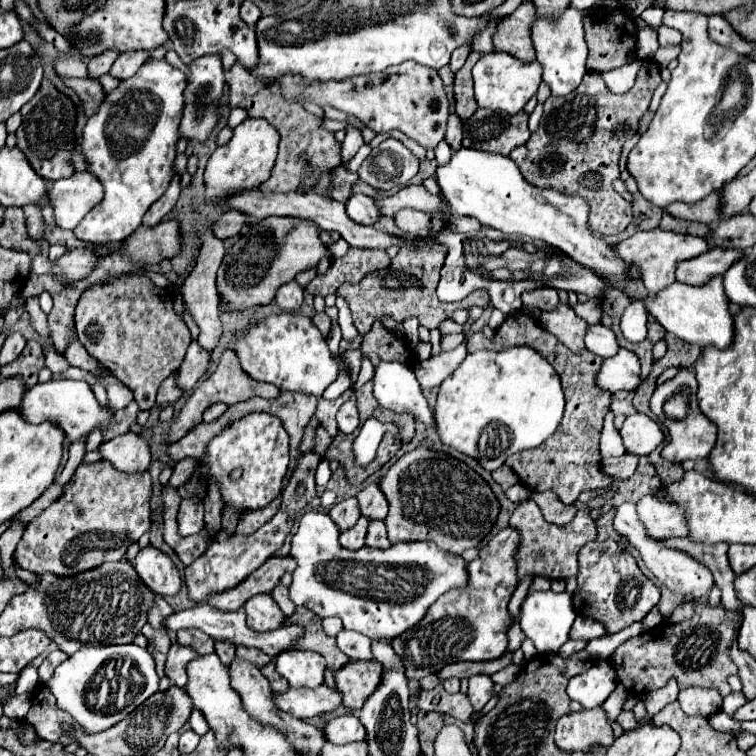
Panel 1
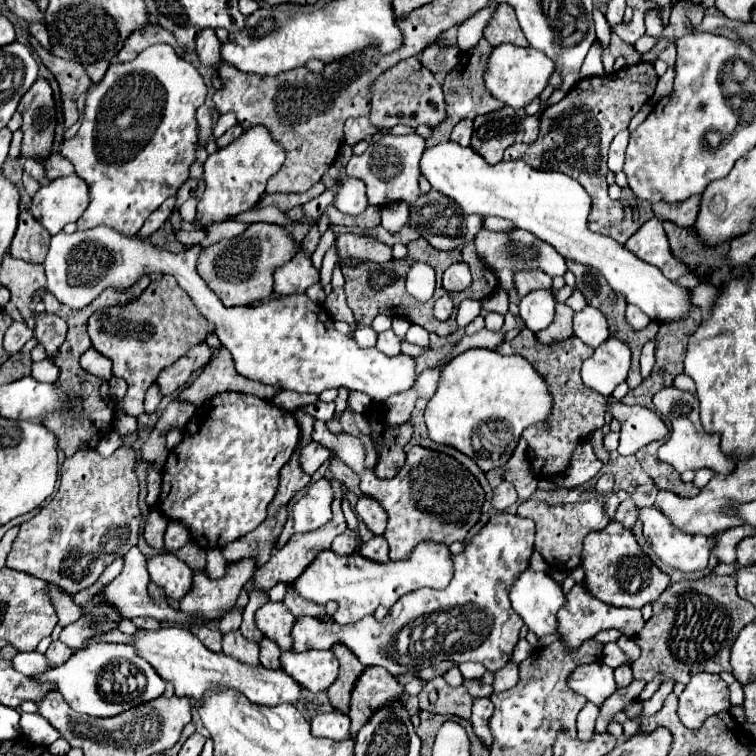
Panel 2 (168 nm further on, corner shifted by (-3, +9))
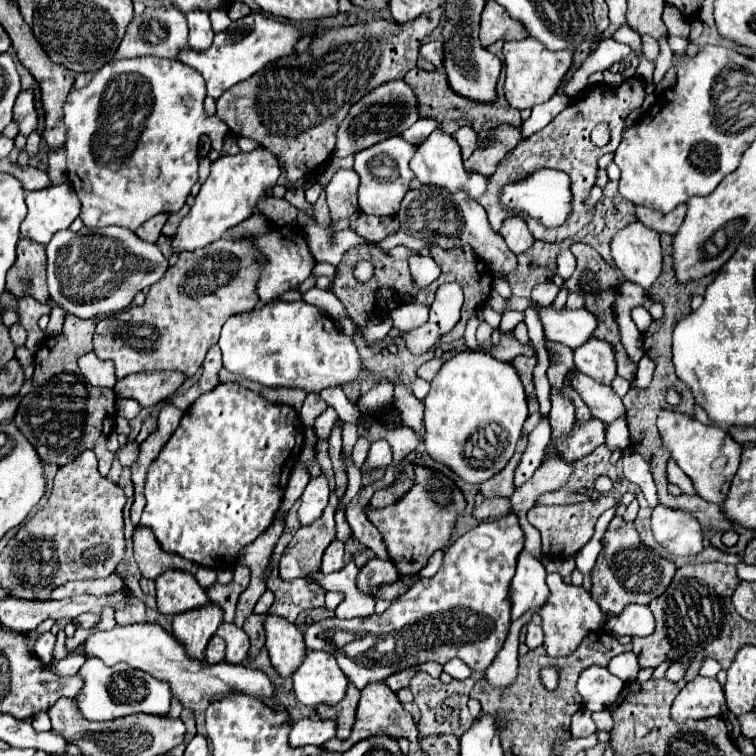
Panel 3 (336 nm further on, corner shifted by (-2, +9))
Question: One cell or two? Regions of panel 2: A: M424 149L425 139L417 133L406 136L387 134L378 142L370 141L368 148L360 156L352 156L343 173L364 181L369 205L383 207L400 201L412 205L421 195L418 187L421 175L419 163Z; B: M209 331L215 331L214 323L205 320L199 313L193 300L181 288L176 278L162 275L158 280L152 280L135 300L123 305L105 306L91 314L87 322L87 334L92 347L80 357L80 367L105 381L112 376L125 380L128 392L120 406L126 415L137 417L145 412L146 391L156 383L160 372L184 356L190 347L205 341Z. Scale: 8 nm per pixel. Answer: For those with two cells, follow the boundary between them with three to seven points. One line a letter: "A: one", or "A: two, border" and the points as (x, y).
A: one
B: two, border (92, 347), (97, 349), (111, 362), (111, 373), (113, 375)

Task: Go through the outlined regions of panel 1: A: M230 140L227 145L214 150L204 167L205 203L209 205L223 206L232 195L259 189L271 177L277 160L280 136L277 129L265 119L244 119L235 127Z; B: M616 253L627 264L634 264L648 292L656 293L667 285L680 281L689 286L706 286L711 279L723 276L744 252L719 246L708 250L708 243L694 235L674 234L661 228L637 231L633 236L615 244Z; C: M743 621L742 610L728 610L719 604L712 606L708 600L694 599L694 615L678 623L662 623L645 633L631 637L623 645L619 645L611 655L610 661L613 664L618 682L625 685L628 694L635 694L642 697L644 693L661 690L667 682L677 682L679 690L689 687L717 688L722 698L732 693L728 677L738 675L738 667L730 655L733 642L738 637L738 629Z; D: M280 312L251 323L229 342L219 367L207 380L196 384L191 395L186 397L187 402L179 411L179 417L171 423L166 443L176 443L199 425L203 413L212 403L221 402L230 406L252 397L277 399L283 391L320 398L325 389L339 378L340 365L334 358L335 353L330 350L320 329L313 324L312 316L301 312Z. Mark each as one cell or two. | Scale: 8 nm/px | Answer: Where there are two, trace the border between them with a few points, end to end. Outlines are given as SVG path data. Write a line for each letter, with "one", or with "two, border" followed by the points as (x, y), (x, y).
A: one
B: two, border (708, 250), (681, 261), (675, 267), (676, 280)
C: one
D: two, border (228, 350), (233, 351), (240, 368), (250, 378), (270, 382), (281, 392)

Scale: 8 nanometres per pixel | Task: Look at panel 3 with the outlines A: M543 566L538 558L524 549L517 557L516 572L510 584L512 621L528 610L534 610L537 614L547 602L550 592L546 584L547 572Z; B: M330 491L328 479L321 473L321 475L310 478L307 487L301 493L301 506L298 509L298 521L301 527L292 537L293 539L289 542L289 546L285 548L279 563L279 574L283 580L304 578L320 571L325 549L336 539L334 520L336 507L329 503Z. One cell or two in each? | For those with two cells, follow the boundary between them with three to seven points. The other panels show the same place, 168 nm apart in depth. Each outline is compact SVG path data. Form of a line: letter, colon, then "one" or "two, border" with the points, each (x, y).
A: one
B: two, border (328, 502), (318, 517), (306, 525), (301, 525)

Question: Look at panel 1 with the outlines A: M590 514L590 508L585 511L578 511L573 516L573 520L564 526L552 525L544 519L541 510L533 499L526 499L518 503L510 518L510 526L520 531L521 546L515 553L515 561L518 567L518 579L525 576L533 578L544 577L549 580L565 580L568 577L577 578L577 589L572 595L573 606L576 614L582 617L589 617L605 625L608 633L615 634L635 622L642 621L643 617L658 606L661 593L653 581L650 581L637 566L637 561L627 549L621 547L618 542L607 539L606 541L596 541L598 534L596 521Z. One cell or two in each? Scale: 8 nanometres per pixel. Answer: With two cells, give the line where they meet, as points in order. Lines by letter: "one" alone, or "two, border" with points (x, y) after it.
A: two, border (595, 540), (589, 540), (577, 552), (576, 576)

